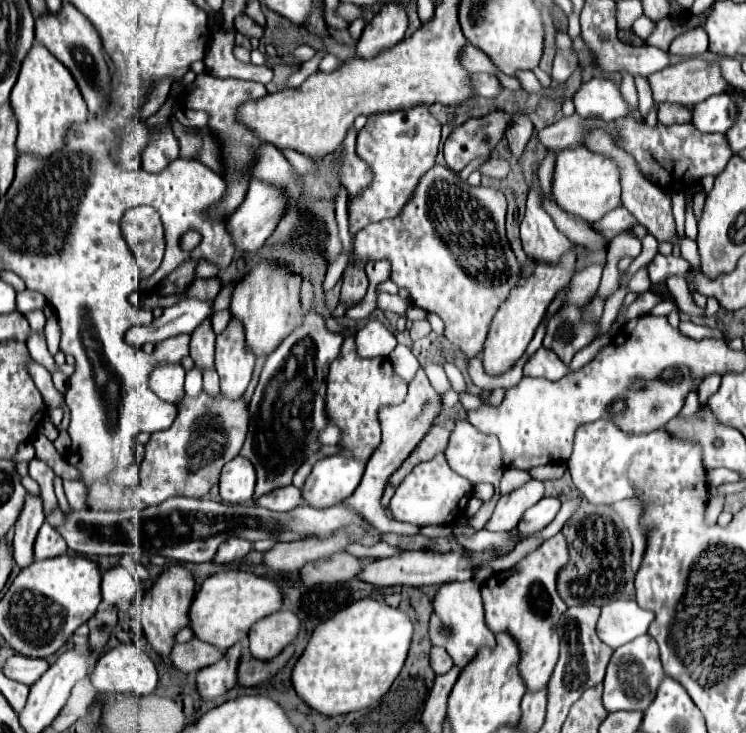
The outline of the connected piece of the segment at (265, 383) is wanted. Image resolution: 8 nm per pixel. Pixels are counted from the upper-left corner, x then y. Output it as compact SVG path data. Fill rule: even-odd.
M310 311L304 325L292 331L274 353L268 355L252 401L250 427L246 441L240 449L240 457L246 457L256 469L256 493L258 501L264 493L292 485L292 477L304 463L314 463L320 451L318 435L326 429L326 377L328 367L340 353L342 335L330 333L324 327L324 319Z

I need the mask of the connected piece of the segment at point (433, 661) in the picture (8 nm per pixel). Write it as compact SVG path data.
M432 647L432 657L430 657L430 665L432 669L442 675L442 673L448 673L454 663L452 663L452 657L448 657L448 651L442 649L442 647Z

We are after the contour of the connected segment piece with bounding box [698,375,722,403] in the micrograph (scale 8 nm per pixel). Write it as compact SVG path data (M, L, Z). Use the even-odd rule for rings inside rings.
M708 375L704 377L704 381L698 385L698 393L700 393L700 403L708 401L708 395L714 393L720 387L720 375Z

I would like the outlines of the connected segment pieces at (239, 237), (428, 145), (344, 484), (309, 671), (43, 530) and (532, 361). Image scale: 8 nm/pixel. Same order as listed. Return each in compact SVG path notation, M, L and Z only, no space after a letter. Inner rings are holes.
M252 181L250 187L248 187L248 193L246 193L246 199L244 203L232 213L230 221L228 221L228 235L232 237L232 243L236 247L236 251L240 253L250 253L250 251L258 251L264 241L272 235L272 231L276 229L280 217L288 211L288 205L286 205L286 197L282 193L278 193L278 189L272 185L266 185L262 181Z
M412 105L408 109L374 113L368 117L368 123L364 125L364 129L358 131L356 153L362 161L370 165L374 177L372 177L372 183L362 193L358 193L348 205L350 235L352 235L348 265L354 263L356 233L368 227L370 223L398 217L406 201L412 199L412 193L420 183L420 175L424 175L428 169L432 169L432 165L436 165L440 129L442 125L436 117L432 117L428 105Z
M346 453L318 459L302 487L306 505L324 509L342 503L342 499L350 497L360 485L364 467L364 461Z
M360 599L320 623L294 665L296 693L324 715L346 715L380 701L400 675L414 627L404 611L376 599Z
M44 523L40 527L36 543L34 543L34 557L36 559L52 559L52 557L64 555L66 551L68 551L68 545L66 545L64 537L60 537L58 531L50 523Z
M540 347L524 365L524 375L528 377L540 377L548 381L560 381L570 373L568 365L556 357L554 351Z

